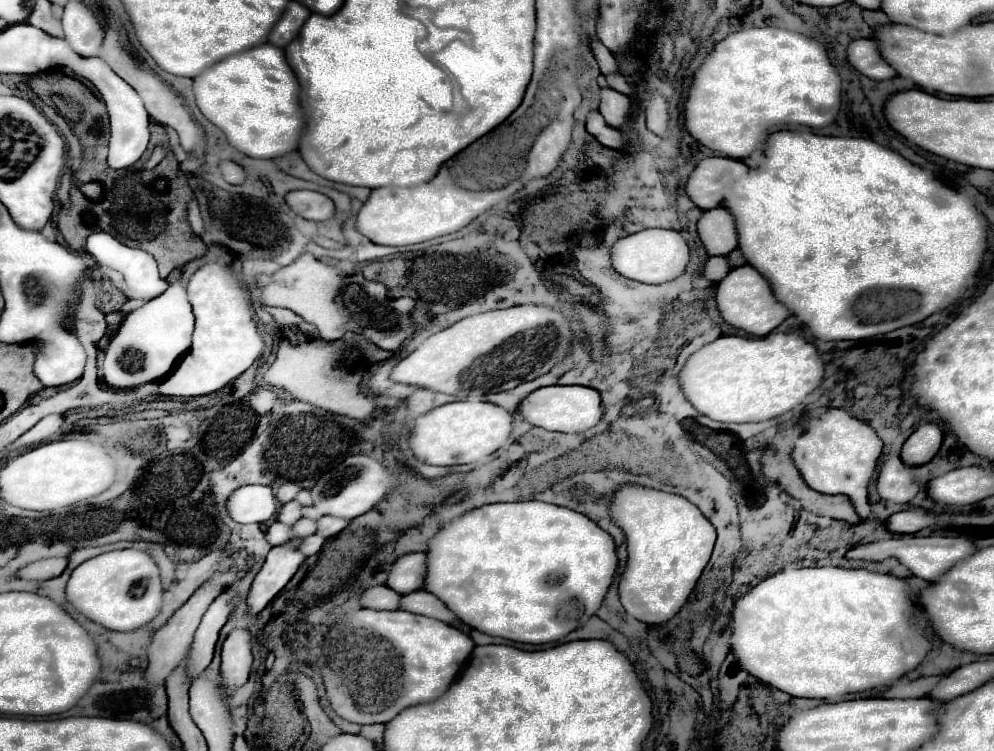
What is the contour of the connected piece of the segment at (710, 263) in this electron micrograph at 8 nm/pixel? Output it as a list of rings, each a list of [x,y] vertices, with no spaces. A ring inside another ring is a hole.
[[[711,256],[705,264],[705,276],[711,280],[711,282],[721,282],[727,274],[729,274],[731,266],[729,266],[729,260],[727,256]]]

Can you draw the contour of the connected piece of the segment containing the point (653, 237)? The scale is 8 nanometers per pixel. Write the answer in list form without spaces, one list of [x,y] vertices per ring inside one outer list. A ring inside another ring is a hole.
[[[641,230],[629,238],[621,238],[613,246],[613,268],[625,278],[643,284],[663,284],[679,278],[689,264],[689,246],[677,230]]]

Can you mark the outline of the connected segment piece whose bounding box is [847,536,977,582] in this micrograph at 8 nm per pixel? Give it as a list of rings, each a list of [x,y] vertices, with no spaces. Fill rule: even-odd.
[[[905,536],[905,538],[891,538],[891,540],[881,540],[865,546],[857,546],[847,552],[847,558],[851,560],[883,560],[889,556],[895,556],[903,566],[907,566],[915,576],[935,582],[939,580],[947,570],[951,570],[955,564],[961,560],[969,558],[971,554],[977,552],[977,546],[967,538],[967,536]]]

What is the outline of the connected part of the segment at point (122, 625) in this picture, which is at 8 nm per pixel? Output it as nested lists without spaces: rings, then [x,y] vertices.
[[[113,550],[99,554],[91,560],[79,564],[69,582],[67,598],[69,602],[85,614],[89,620],[119,632],[131,632],[145,628],[161,610],[161,574],[153,558],[143,550]]]

